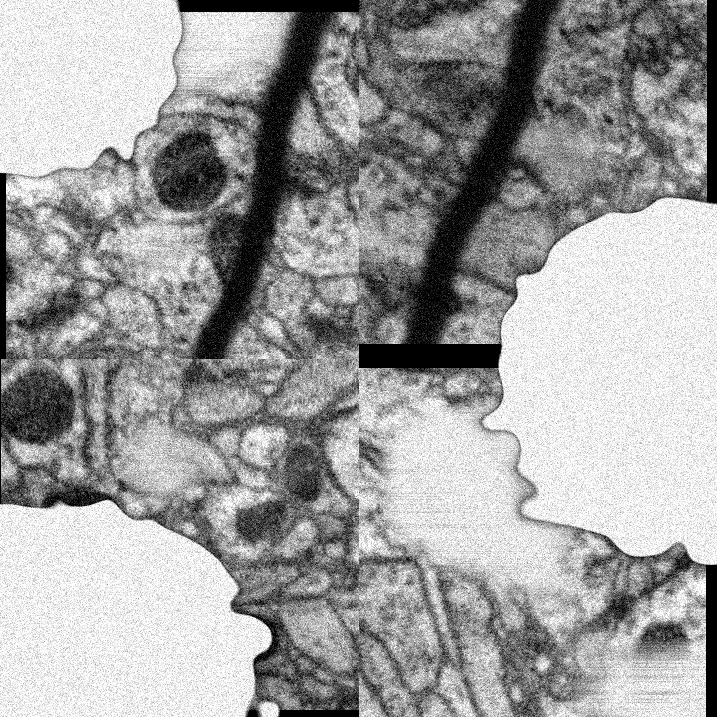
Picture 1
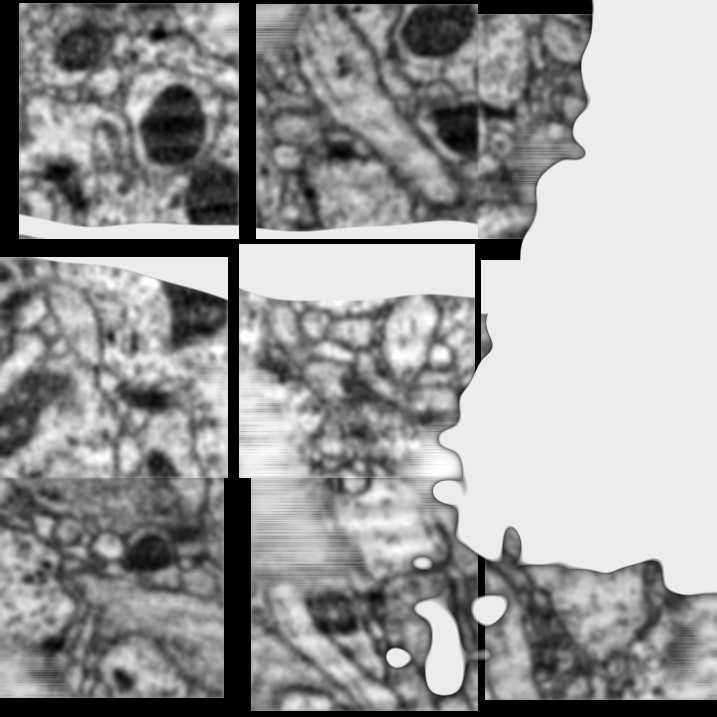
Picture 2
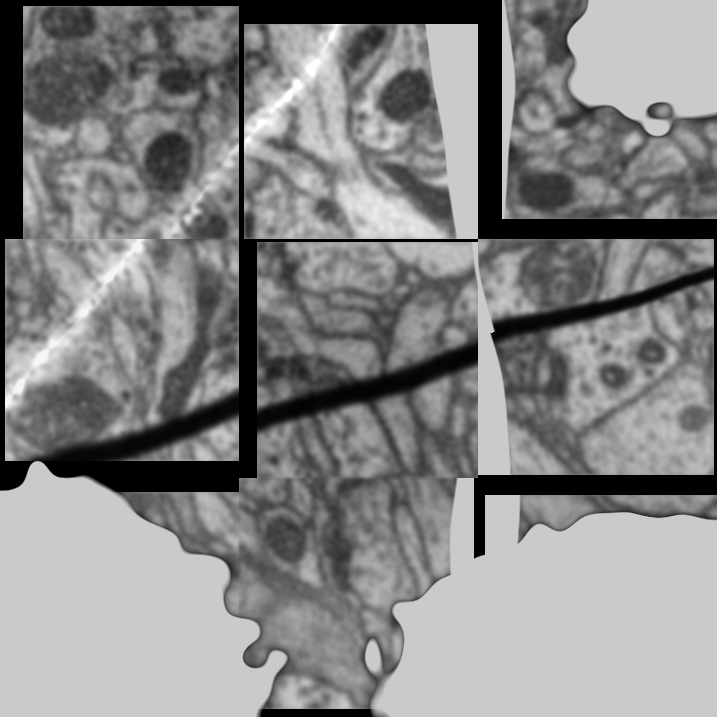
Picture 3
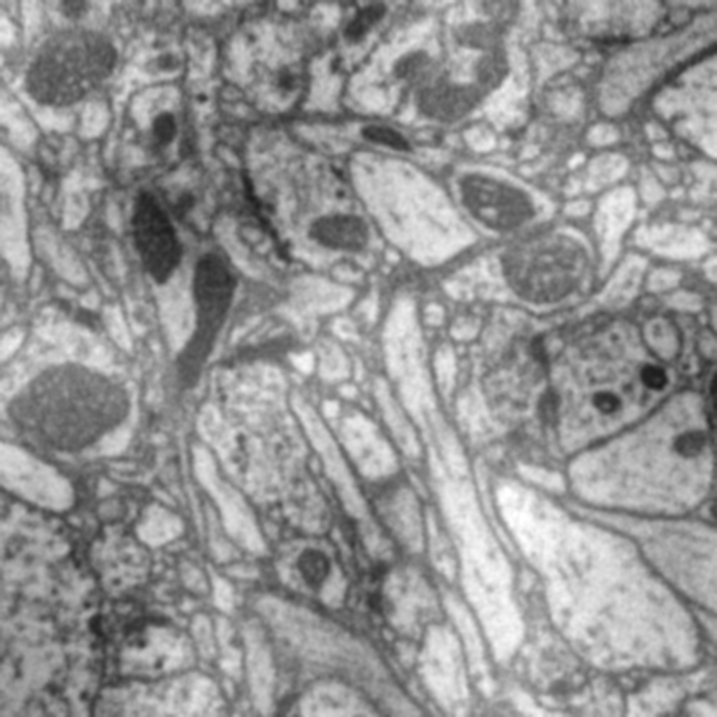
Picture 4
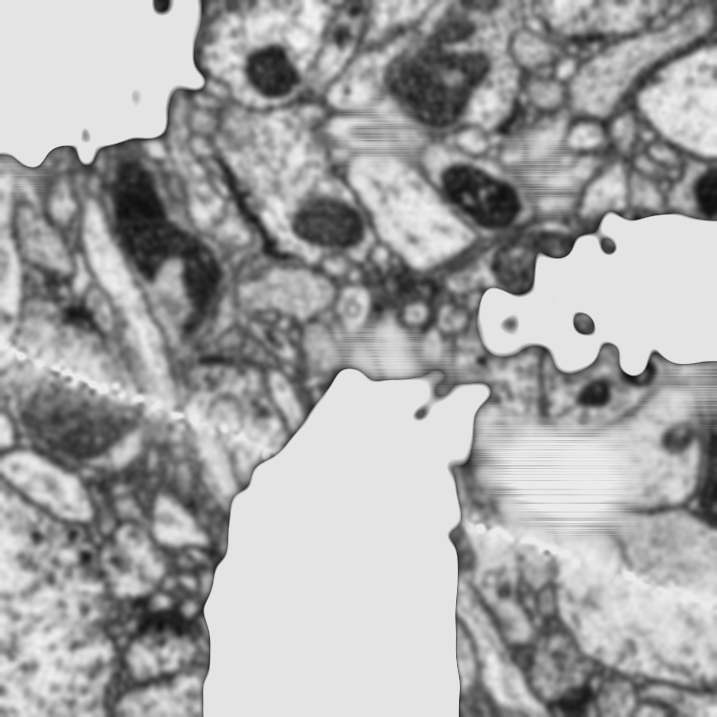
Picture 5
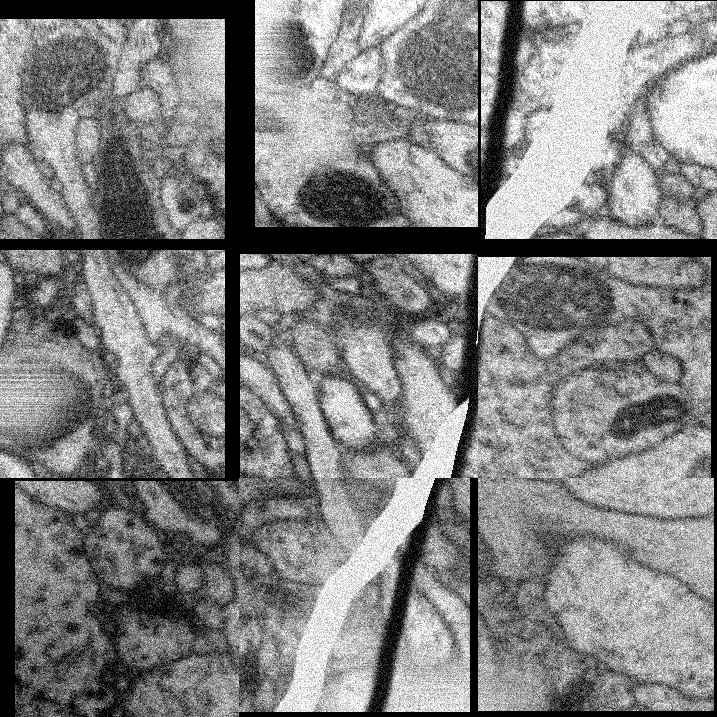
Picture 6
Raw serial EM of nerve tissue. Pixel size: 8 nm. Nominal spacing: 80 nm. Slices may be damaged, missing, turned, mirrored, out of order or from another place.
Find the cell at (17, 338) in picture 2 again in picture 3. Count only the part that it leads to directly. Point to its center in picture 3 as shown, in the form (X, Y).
(22, 350)

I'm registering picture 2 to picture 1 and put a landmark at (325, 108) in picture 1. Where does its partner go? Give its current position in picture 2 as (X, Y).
(377, 74)

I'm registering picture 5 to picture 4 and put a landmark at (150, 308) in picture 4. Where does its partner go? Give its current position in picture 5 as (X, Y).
(139, 304)

